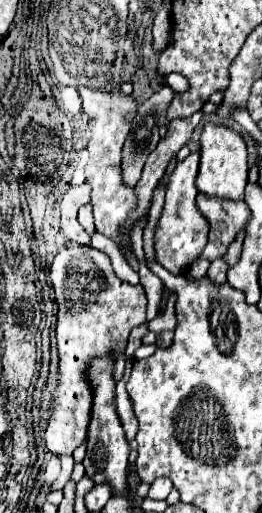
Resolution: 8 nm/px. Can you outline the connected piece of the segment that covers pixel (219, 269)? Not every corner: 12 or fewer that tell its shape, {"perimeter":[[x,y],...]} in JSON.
{"perimeter":[[222,259],[210,263],[208,279],[214,285],[226,283],[228,265]]}

